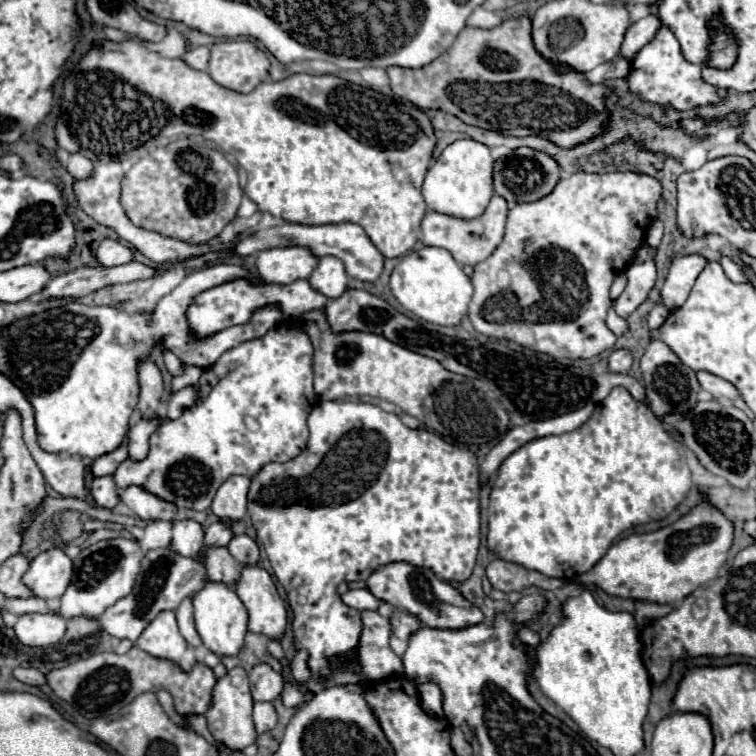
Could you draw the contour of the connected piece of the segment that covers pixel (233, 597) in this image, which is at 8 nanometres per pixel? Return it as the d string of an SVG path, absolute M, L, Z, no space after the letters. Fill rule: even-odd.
M206 580L202 590L192 596L194 604L194 620L196 630L206 648L210 648L218 656L234 656L244 644L244 636L248 632L248 612L244 604L238 600L238 594L230 584L214 584Z

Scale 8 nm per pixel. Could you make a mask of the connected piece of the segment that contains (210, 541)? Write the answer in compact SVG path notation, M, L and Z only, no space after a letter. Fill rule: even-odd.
M216 522L206 530L204 546L228 546L228 542L234 538L234 532L226 522Z

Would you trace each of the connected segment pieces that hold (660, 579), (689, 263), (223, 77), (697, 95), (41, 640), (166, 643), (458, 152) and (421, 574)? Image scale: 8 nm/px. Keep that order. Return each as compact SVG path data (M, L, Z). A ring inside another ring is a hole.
M706 496L700 504L690 508L674 524L656 532L630 534L620 542L612 544L604 558L576 580L594 584L604 592L620 598L646 600L656 604L670 604L684 600L698 586L714 580L720 566L726 562L728 550L734 538L734 524L714 508Z
M688 254L688 256L672 258L670 272L660 290L662 304L668 310L674 310L686 302L696 278L700 276L700 272L704 270L706 264L708 264L708 260L702 254Z
M250 40L216 42L210 48L208 74L214 82L234 92L248 94L268 78L270 60Z
M660 28L656 38L648 42L638 56L632 60L628 82L632 92L640 94L644 100L656 102L656 104L670 104L676 110L690 110L702 104L714 104L718 102L718 92L714 86L706 84L700 76L700 66L690 64L682 56L682 48L676 40L676 36L668 28Z
M32 612L26 616L18 616L14 630L22 644L46 648L62 640L66 632L66 620L60 614Z
M160 612L136 640L136 646L156 658L168 658L182 666L184 670L192 668L196 662L194 648L182 640L182 634L176 626L174 612Z
M462 138L448 144L442 150L442 154L432 160L426 172L426 178L422 184L422 196L426 206L430 210L456 216L456 218L466 218L466 220L478 218L486 210L494 194L492 168L494 168L494 160L490 156L490 148L484 146L482 142L476 142L472 138Z
M390 562L382 568L376 568L370 578L366 580L368 590L378 596L380 600L400 606L410 614L416 614L422 624L430 628L464 628L484 620L484 614L472 606L458 590L454 590L444 580L438 580L430 568L418 568L406 562Z

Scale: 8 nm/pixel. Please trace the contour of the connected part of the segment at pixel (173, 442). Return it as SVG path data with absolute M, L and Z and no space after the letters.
M284 326L284 328L272 328L270 332L266 332L262 338L254 338L254 340L248 340L248 342L242 342L238 348L232 348L232 350L226 350L218 360L216 364L212 364L210 368L206 368L200 376L200 380L194 384L198 388L198 400L194 404L194 408L188 408L180 418L176 420L170 420L170 422L164 422L160 424L154 434L150 436L150 454L142 460L142 462L132 462L132 460L126 460L118 466L118 470L114 472L114 482L116 482L116 488L128 488L132 484L136 486L142 486L144 490L156 494L158 498L162 500L168 500L172 504L176 504L178 508L192 508L192 510L206 510L210 508L212 504L212 498L216 494L216 490L220 488L220 484L232 476L232 474L242 474L242 476L248 476L252 478L264 464L268 462L286 462L286 460L292 460L294 456L298 456L298 452L302 452L306 448L306 442L308 442L308 426L306 426L306 418L308 418L308 412L310 412L310 388L312 388L312 342L310 338L306 336L304 330L300 330L298 326Z

